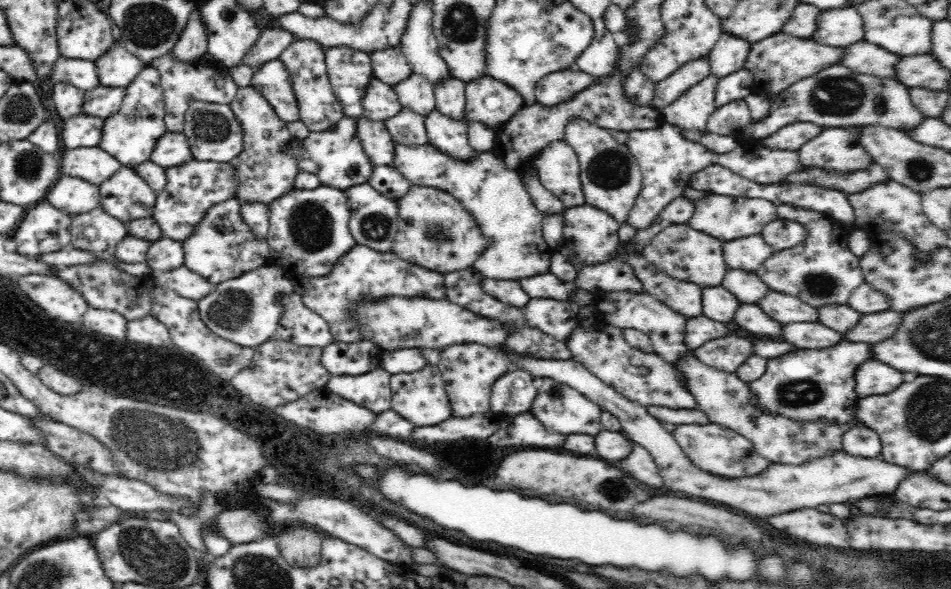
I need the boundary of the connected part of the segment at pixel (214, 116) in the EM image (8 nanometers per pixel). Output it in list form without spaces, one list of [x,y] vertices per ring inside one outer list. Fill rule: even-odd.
[[[192,101],[184,114],[182,133],[188,139],[192,158],[202,162],[230,163],[244,148],[240,121],[228,104]]]

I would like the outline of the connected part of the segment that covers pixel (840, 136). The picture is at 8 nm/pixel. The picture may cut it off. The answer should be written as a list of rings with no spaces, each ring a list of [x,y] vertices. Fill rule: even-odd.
[[[860,127],[824,128],[816,138],[799,148],[798,158],[802,170],[816,167],[852,174],[870,166],[873,158],[860,143],[858,132]]]

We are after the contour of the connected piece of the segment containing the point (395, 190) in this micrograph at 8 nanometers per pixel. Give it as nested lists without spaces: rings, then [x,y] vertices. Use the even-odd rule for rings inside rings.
[[[392,165],[374,167],[369,184],[380,192],[381,196],[396,202],[411,188],[411,183]]]

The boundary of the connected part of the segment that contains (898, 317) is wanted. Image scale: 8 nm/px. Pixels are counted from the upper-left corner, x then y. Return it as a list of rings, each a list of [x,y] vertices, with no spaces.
[[[892,309],[886,312],[878,312],[878,314],[868,314],[862,316],[862,320],[858,322],[858,328],[852,328],[846,338],[854,340],[854,342],[880,342],[886,340],[894,334],[894,330],[900,328],[902,322],[902,313]]]

